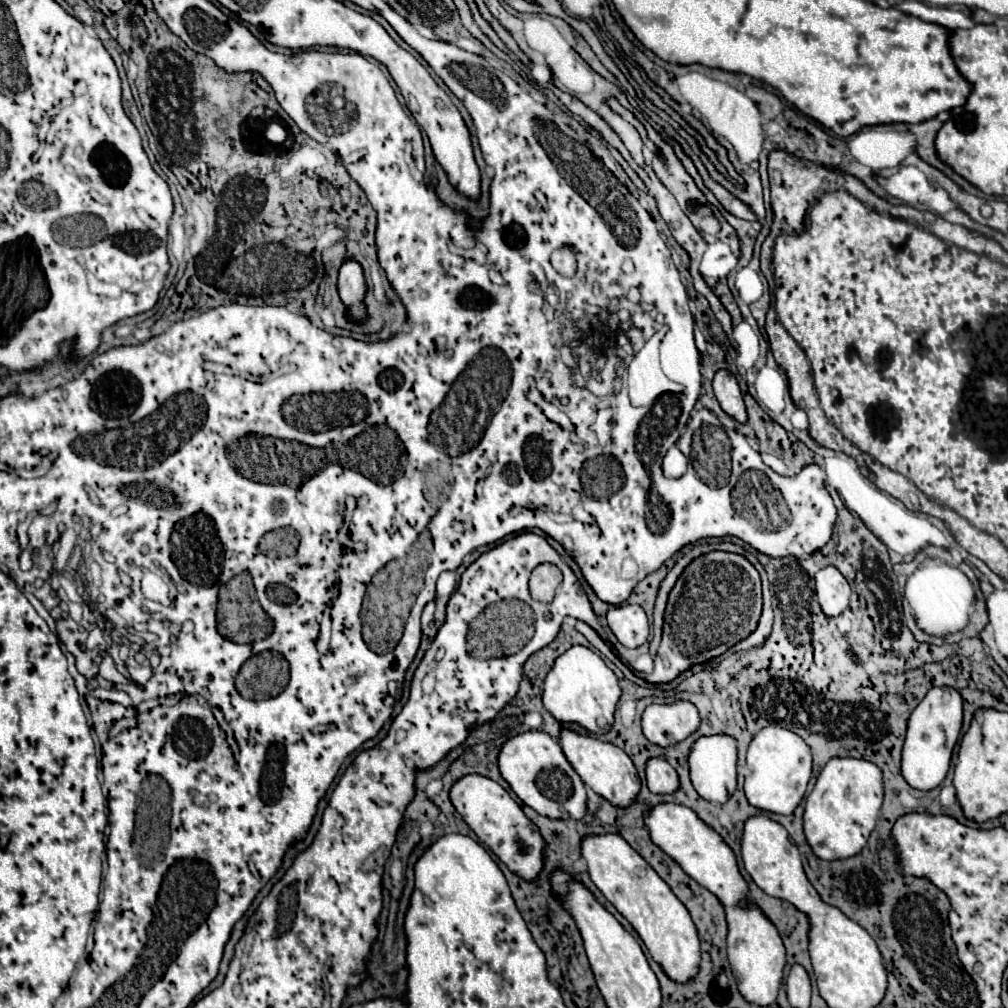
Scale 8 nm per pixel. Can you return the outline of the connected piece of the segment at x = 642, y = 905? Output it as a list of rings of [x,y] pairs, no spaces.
[[[616,833],[608,835],[594,835],[586,837],[582,841],[582,857],[588,863],[588,873],[596,887],[602,891],[602,895],[620,911],[620,915],[636,929],[640,939],[644,941],[648,953],[656,963],[662,965],[666,975],[678,983],[684,983],[692,979],[698,973],[698,963],[700,963],[700,939],[696,933],[696,927],[690,919],[690,913],[686,907],[680,903],[680,899],[670,891],[670,887],[658,877],[658,873]]]

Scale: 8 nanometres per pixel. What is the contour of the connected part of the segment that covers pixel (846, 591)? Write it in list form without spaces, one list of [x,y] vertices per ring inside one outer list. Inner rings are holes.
[[[824,567],[816,573],[816,597],[826,617],[838,617],[850,601],[850,585],[836,567]]]

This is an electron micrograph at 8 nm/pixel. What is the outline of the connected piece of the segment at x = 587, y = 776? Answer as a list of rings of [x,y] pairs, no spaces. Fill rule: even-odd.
[[[562,731],[560,733],[560,745],[570,761],[570,765],[576,769],[576,773],[582,777],[582,781],[594,789],[600,797],[610,801],[616,807],[630,807],[630,803],[636,801],[640,793],[640,777],[638,771],[632,763],[632,759],[616,745],[604,743],[600,739],[588,737],[588,735],[578,735],[574,731]]]

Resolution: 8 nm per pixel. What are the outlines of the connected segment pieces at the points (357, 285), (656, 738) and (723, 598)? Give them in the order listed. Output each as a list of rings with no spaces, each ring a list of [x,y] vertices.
[[[346,261],[340,267],[338,275],[338,291],[340,299],[346,303],[348,313],[354,321],[360,321],[366,315],[364,307],[364,293],[366,293],[366,283],[364,283],[364,273],[362,267],[356,261]]]
[[[690,701],[650,705],[642,715],[642,731],[658,747],[670,747],[690,737],[700,725],[698,709]]]
[[[712,551],[694,559],[670,591],[664,635],[654,658],[654,668],[649,674],[642,673],[642,678],[651,684],[670,683],[694,663],[708,663],[746,639],[756,629],[760,613],[760,575],[746,557]]]

